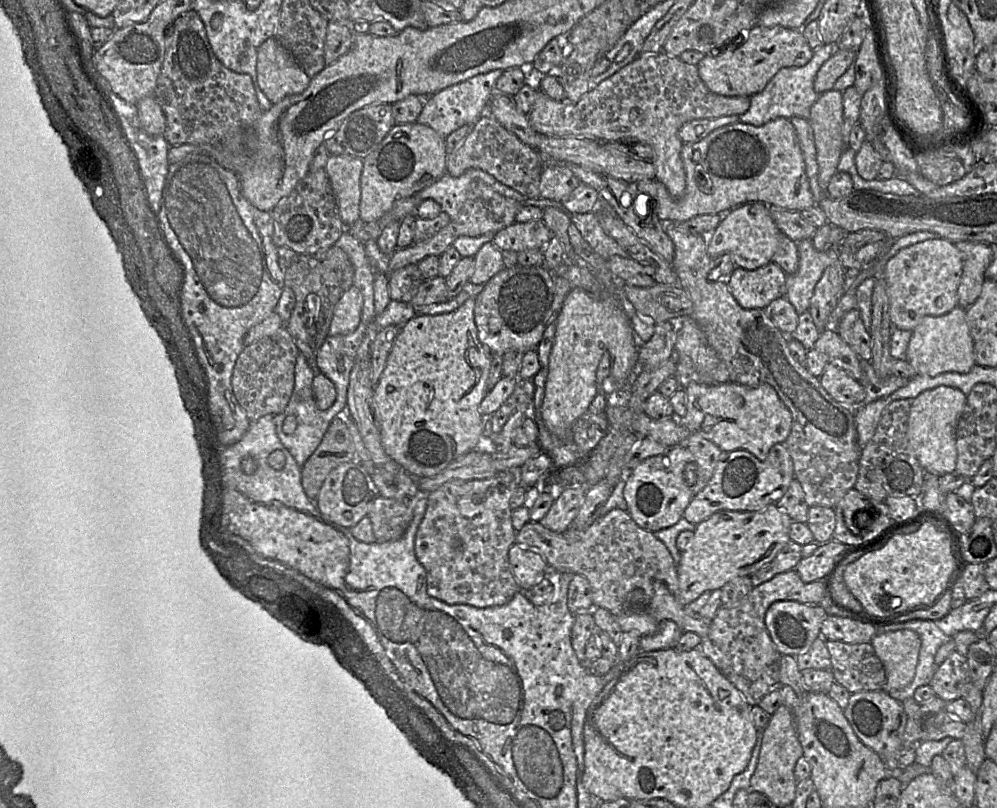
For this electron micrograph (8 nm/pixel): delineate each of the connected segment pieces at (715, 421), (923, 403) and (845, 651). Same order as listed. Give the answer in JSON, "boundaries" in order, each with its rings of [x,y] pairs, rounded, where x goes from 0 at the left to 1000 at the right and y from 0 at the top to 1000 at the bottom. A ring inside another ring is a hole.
{"boundaries":[[[[734,473],[715,476],[692,474],[686,483],[688,512],[680,516],[680,522],[693,536],[714,546],[724,558],[747,556],[765,571],[772,554],[778,548],[786,548],[792,537],[793,510],[772,475],[752,479]]],[[[941,478],[925,485],[914,495],[910,541],[918,564],[929,585],[946,589],[958,583],[959,531],[968,502],[969,490],[960,480]]],[[[828,793],[838,844],[852,858],[888,854],[889,835],[874,796]]]]}

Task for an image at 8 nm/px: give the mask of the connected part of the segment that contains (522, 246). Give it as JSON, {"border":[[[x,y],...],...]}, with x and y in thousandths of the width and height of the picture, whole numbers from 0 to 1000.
{"border":[[[545,272],[517,275],[497,288],[494,302],[503,311],[514,309],[520,313],[528,309],[545,309],[553,295],[554,288]]]}

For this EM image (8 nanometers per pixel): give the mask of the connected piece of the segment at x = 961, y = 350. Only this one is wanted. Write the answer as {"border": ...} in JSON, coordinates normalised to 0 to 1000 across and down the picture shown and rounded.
{"border":[[[960,379],[944,391],[928,391],[915,408],[909,446],[922,464],[936,467],[949,460],[971,462],[979,447],[968,384]]]}

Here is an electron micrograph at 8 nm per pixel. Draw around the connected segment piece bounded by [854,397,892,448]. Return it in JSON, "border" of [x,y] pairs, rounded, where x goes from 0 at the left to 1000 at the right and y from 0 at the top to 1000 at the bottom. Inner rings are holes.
{"border":[[[887,491],[857,505],[860,548],[863,554],[866,554],[876,541],[887,506],[894,498],[893,493]]]}

